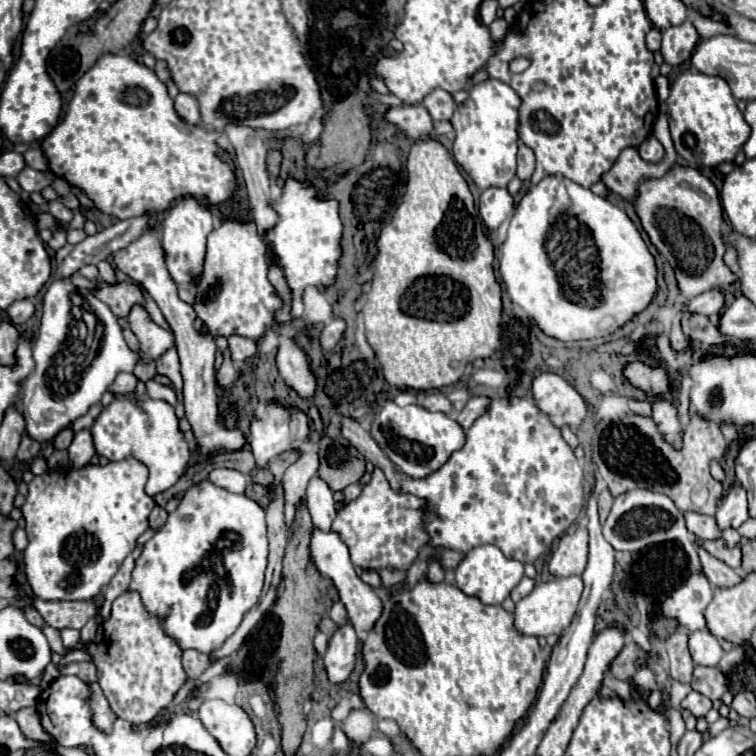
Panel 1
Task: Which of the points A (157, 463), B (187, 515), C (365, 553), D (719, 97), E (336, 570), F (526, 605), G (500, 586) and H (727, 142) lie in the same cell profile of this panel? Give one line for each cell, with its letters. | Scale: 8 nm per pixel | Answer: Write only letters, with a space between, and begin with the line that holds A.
A
B
C
D H
E
F
G

